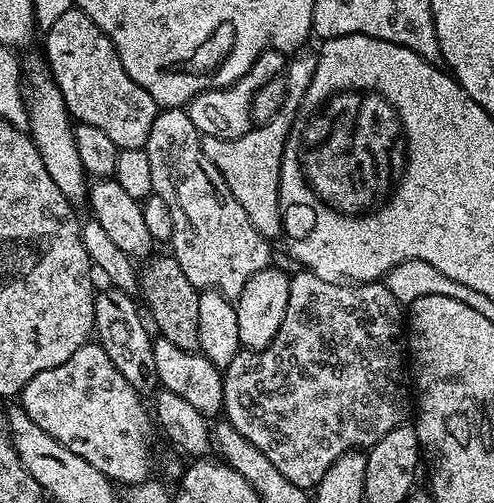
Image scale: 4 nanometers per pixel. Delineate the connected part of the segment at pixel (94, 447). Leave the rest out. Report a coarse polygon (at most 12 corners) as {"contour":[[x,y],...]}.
{"contour":[[89,341],[23,386],[49,437],[119,485],[152,478],[153,419]]}

